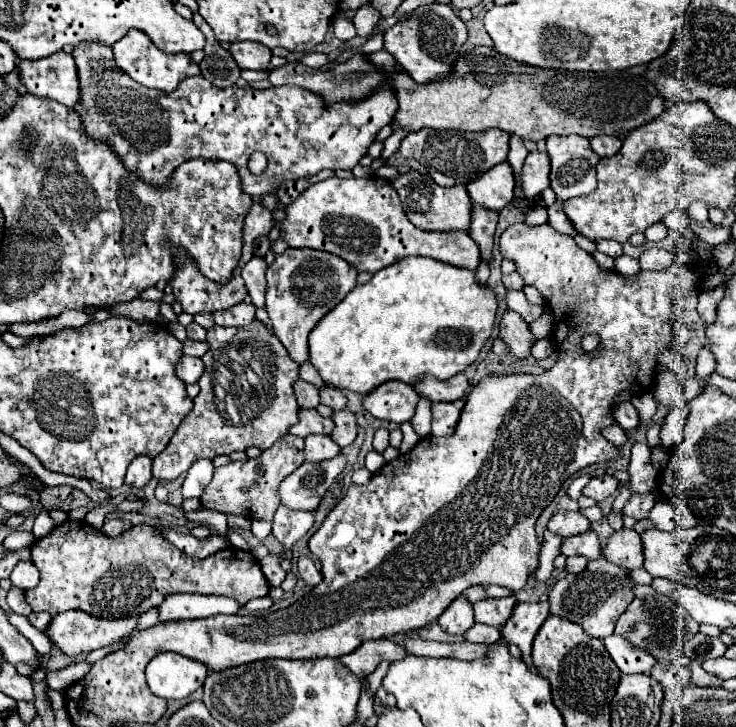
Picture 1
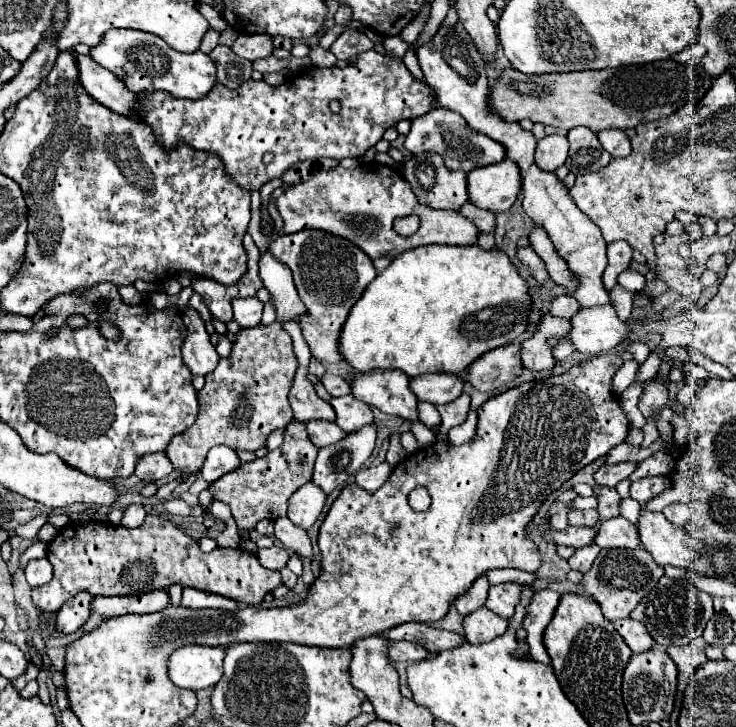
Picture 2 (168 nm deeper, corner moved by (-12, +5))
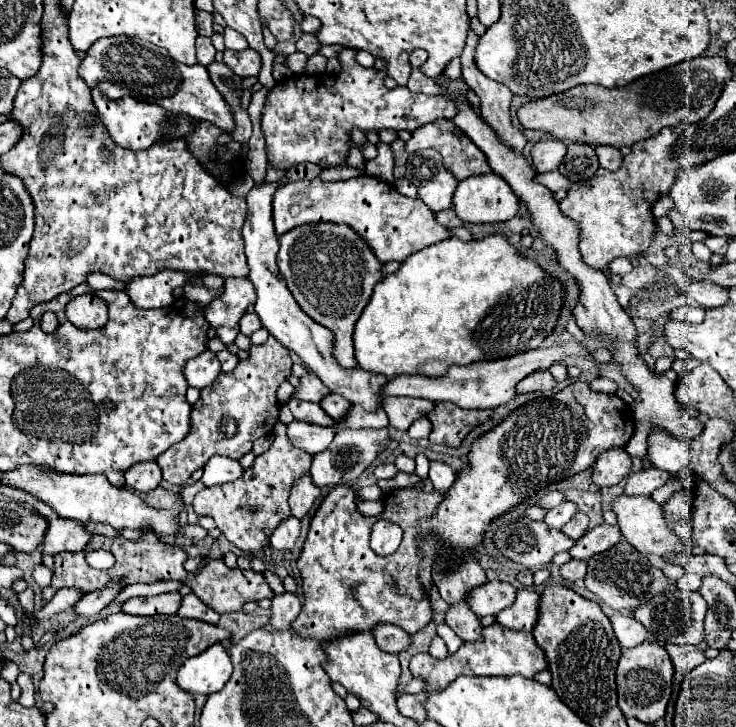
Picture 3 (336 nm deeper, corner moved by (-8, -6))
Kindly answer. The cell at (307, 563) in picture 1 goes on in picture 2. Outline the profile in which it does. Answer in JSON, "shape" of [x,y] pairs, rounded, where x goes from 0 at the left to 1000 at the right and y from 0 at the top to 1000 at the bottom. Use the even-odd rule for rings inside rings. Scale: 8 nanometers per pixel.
{"shape":[[[380,711],[372,717],[372,739],[402,763],[418,766],[418,769],[424,766],[424,750],[421,750],[418,733],[405,722],[397,722],[391,711]]]}

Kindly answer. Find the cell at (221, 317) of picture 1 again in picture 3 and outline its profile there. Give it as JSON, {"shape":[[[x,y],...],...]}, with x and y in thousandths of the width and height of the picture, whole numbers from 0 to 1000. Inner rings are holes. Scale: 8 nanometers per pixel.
{"shape":[[[334,429],[334,432],[329,435],[329,440],[326,440],[326,459],[340,462],[340,459],[342,459],[342,457],[348,457],[351,451],[356,451],[356,446],[353,446],[351,435],[348,435],[345,429]]]}

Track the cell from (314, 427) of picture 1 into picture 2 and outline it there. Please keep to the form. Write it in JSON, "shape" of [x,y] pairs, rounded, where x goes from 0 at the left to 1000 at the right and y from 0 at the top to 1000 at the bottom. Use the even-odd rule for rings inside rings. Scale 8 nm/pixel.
{"shape":[[[391,442],[391,444],[383,444],[386,453],[394,458],[394,464],[399,466],[399,486],[402,491],[408,494],[408,505],[402,510],[402,519],[399,519],[399,527],[397,527],[397,535],[394,535],[394,557],[397,557],[397,565],[399,565],[399,576],[402,579],[424,579],[424,576],[443,576],[443,579],[454,579],[457,576],[457,568],[451,563],[451,557],[440,549],[435,549],[427,538],[427,530],[416,521],[416,513],[418,513],[418,497],[421,497],[421,480],[418,480],[418,472],[413,469],[413,461],[410,461],[410,453],[402,442]]]}

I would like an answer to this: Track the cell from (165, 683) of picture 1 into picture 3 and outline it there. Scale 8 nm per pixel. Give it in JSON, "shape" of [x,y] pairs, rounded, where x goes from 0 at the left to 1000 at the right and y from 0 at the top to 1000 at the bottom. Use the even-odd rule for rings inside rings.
{"shape":[[[285,889],[269,902],[250,908],[239,927],[239,941],[258,955],[291,955],[304,946],[315,927],[315,911],[307,891]]]}

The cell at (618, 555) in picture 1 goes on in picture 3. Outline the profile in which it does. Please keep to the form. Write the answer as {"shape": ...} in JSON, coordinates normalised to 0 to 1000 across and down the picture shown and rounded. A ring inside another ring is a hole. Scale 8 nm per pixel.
{"shape":[[[815,721],[804,729],[799,729],[788,746],[783,746],[783,751],[777,754],[774,765],[783,770],[802,770],[807,762],[823,759],[826,754],[832,754],[834,748],[842,746],[842,726],[840,724],[829,724],[829,721]]]}

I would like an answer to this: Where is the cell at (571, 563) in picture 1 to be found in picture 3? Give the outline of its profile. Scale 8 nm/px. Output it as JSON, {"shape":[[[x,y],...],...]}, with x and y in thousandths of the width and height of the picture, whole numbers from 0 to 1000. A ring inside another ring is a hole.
{"shape":[[[777,768],[777,770],[769,773],[766,779],[761,779],[761,792],[764,792],[769,801],[791,798],[791,795],[796,792],[796,773]]]}

